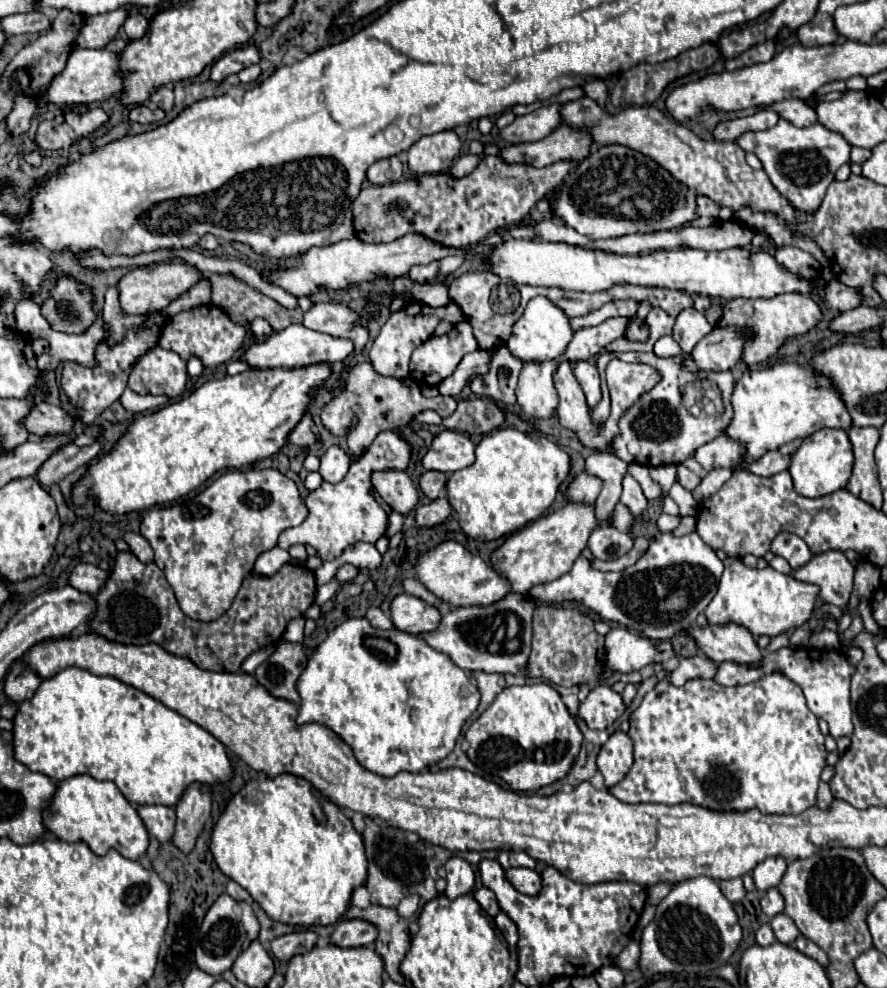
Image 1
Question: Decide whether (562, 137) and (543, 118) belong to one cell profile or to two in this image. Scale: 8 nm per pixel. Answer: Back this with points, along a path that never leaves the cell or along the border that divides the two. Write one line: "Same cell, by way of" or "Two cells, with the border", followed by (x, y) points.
Two cells, with the border (504, 145), (542, 140), (545, 136), (549, 136), (561, 122)

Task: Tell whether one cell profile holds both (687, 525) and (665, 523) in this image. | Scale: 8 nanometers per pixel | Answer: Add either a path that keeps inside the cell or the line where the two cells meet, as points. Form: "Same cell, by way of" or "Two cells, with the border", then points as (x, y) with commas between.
Two cells, with the border (672, 533), (672, 531), (679, 525), (679, 522), (682, 520), (682, 517)

